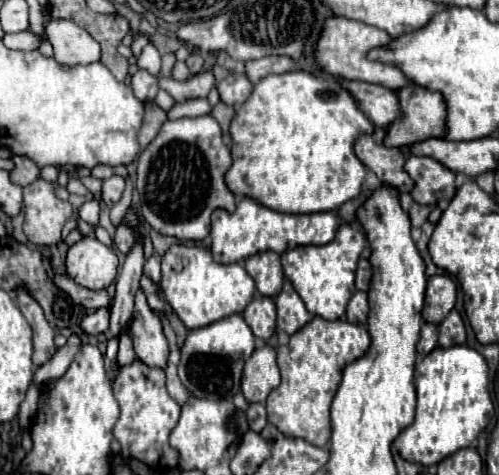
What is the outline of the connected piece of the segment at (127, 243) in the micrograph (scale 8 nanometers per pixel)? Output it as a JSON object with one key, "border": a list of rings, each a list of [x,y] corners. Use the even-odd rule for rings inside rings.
{"border":[[[121,222],[121,224],[117,226],[117,230],[115,230],[115,238],[113,238],[113,242],[115,242],[115,246],[117,246],[119,252],[127,254],[127,252],[133,248],[133,244],[135,244],[135,236],[133,236],[131,228],[127,228],[127,224]]]}

